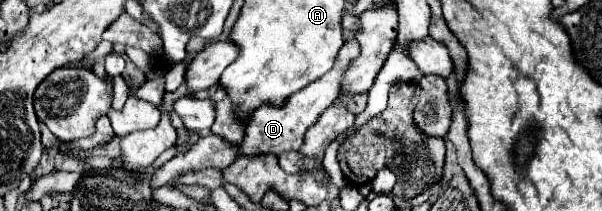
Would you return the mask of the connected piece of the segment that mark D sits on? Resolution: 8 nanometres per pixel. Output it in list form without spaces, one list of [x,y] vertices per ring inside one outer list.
[[[348,39],[338,53],[334,69],[328,75],[320,77],[312,85],[308,85],[302,91],[298,91],[296,95],[292,95],[284,107],[264,105],[264,107],[256,109],[252,115],[252,121],[246,127],[244,139],[240,143],[240,155],[262,155],[262,153],[278,155],[282,151],[298,151],[308,127],[312,127],[318,121],[318,117],[338,99],[340,79],[348,67],[348,63],[352,63],[352,59],[356,59],[356,55],[360,55],[360,45],[354,39]]]

